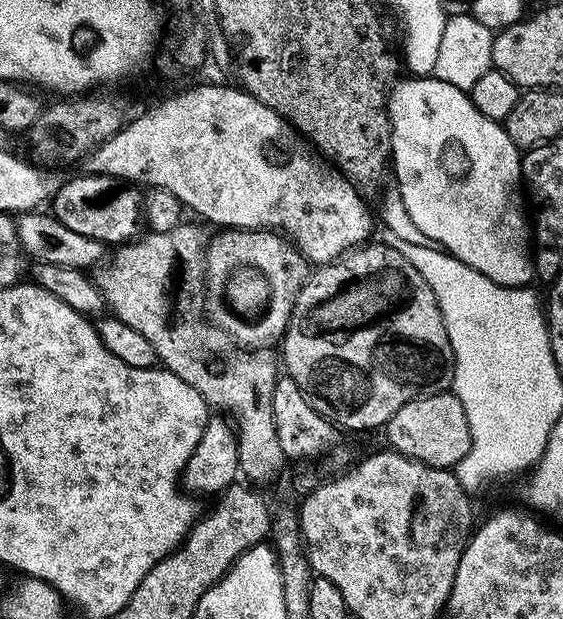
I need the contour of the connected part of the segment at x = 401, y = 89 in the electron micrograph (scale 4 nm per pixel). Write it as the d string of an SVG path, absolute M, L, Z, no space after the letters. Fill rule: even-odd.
M405 76L389 92L389 126L393 130L391 174L397 177L398 183L396 182L395 189L401 194L403 204L415 222L416 228L419 228L419 231L423 232L423 235L427 236L433 244L443 248L446 254L453 254L463 264L467 264L478 270L483 276L487 276L487 280L495 280L495 284L500 286L528 287L529 281L534 281L535 278L533 269L535 246L531 241L531 218L527 213L527 198L523 193L521 177L523 154L507 136L504 125L483 116L483 112L479 112L479 108L475 108L475 104L470 100L466 91L452 87L451 84L444 83L443 80L434 76Z

